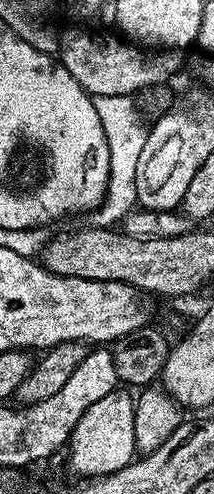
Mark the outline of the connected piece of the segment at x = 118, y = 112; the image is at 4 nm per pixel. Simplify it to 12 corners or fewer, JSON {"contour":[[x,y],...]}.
{"contour":[[96,95],[111,146],[107,196],[92,227],[136,210],[137,161],[149,127],[130,95]]}

